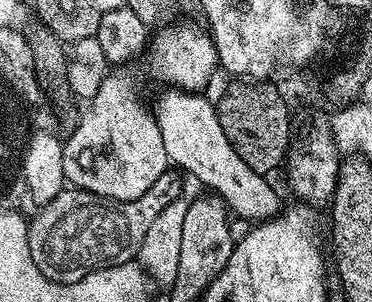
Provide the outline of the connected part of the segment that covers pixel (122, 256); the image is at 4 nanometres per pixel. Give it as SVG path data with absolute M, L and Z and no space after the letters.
M170 169L143 193L143 197L121 203L118 199L106 199L90 191L80 189L63 189L50 203L40 208L41 215L31 219L29 223L29 252L47 279L56 283L78 283L83 277L95 273L99 269L118 267L124 263L132 263L138 258L144 235L151 227L157 216L169 206L176 204L181 198L182 172Z

